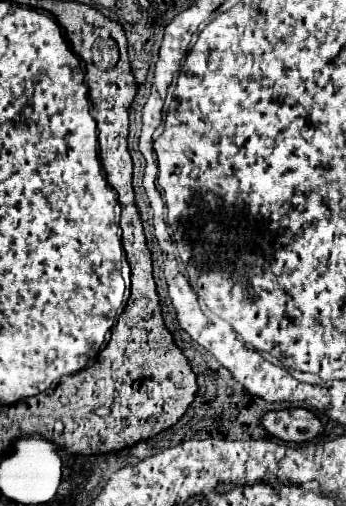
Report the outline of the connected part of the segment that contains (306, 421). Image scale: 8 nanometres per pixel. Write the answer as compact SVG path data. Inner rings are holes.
M289 407L279 411L267 411L261 417L261 425L283 441L309 441L321 433L321 421L305 407Z

